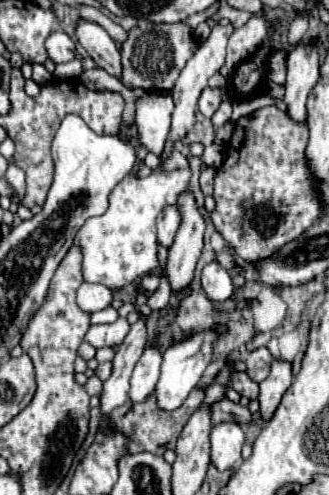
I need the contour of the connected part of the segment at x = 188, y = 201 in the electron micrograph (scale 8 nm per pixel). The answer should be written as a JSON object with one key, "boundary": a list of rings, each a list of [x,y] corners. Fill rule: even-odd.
{"boundary":[[[183,192],[177,200],[177,206],[181,210],[181,226],[169,250],[167,268],[165,268],[167,278],[171,282],[171,290],[175,294],[187,290],[187,286],[193,280],[195,264],[201,256],[203,230],[205,230],[205,220],[191,192]]]}

